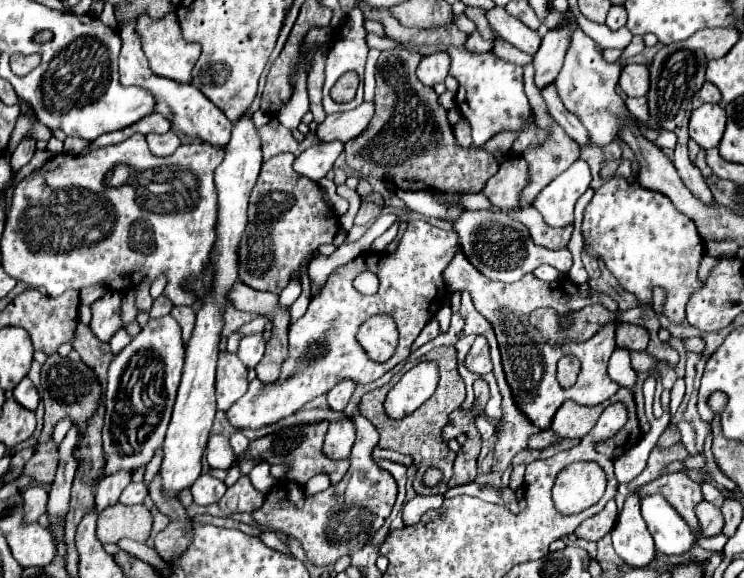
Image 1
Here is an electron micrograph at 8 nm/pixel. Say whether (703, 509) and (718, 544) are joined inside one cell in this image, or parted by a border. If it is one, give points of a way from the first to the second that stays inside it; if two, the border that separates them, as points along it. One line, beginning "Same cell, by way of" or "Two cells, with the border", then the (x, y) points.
Two cells, with the border (697, 539), (700, 539), (701, 537), (714, 537), (722, 533)

